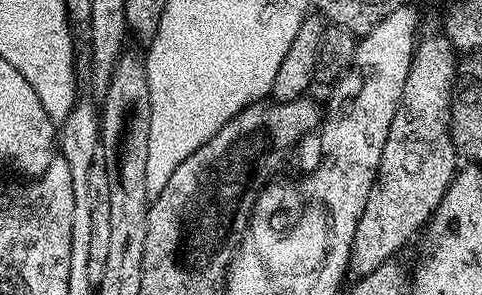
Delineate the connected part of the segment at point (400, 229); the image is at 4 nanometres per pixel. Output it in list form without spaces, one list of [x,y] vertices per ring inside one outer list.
[[[442,31],[430,33],[415,44],[404,95],[392,127],[388,127],[388,139],[384,139],[378,174],[368,203],[364,203],[364,215],[356,223],[350,252],[350,269],[355,274],[376,271],[385,261],[399,256],[398,252],[429,222],[459,168],[460,154],[450,138],[450,107],[456,93],[454,76],[460,73],[459,66],[454,66],[454,56],[456,50]]]

